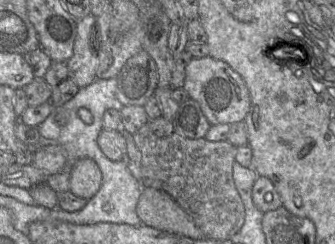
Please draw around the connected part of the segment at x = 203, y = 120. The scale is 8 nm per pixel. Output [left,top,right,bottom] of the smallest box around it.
[174,99,211,139]

